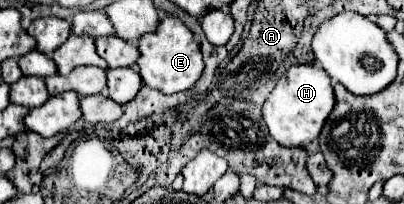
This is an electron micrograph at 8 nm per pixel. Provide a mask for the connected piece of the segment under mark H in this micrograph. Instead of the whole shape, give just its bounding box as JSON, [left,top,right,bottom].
[263,64,335,146]

